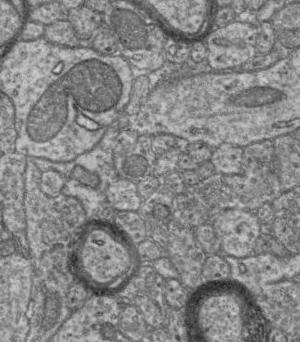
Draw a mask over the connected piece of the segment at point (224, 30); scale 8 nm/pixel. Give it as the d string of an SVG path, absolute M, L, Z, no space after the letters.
M236 19L216 27L204 42L207 47L206 67L213 71L240 68L257 55L258 25Z

